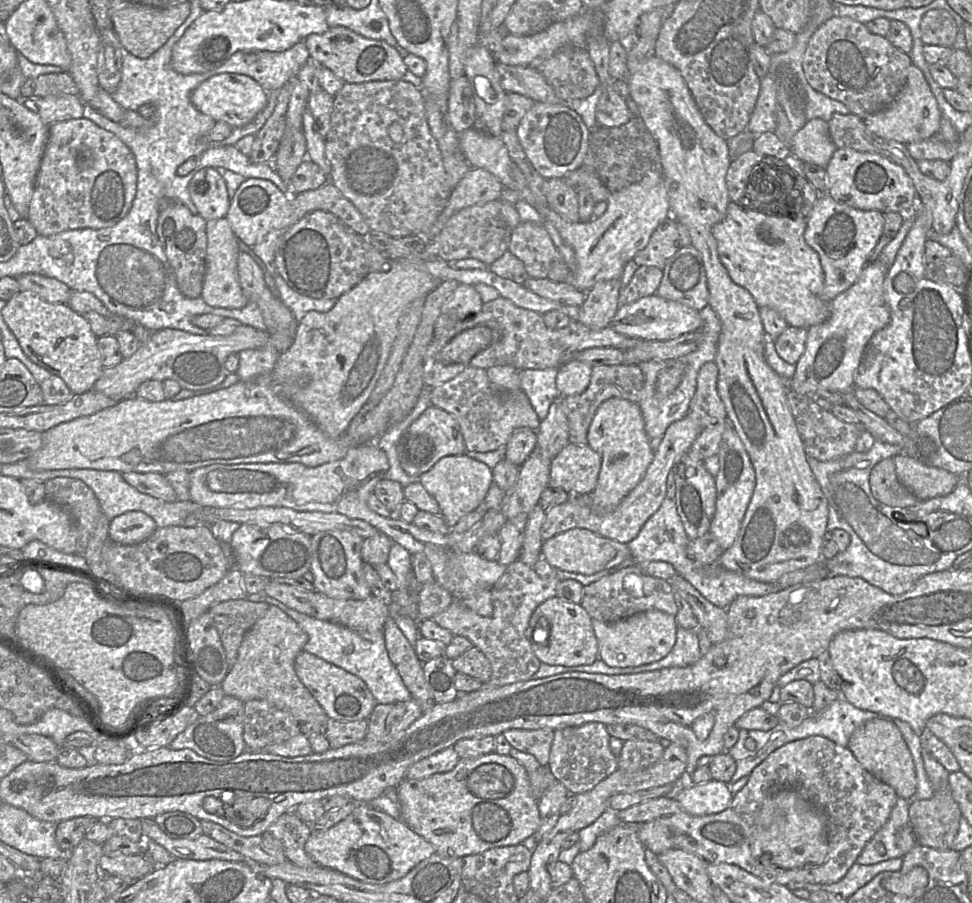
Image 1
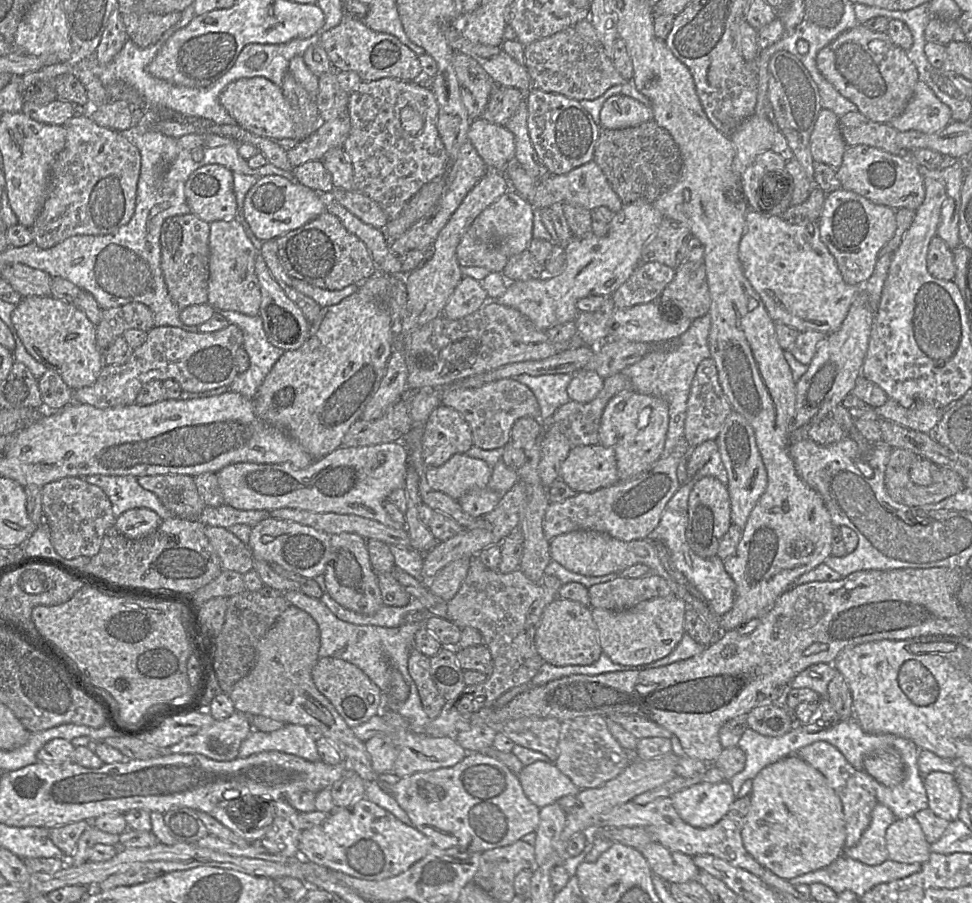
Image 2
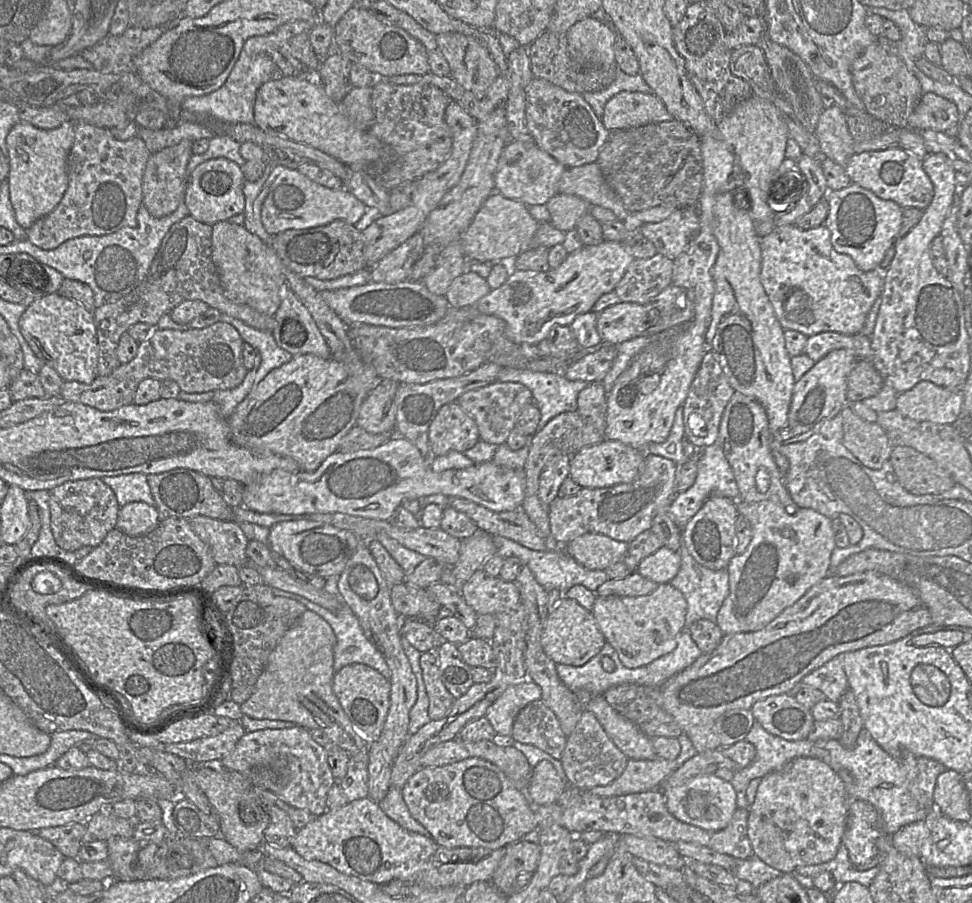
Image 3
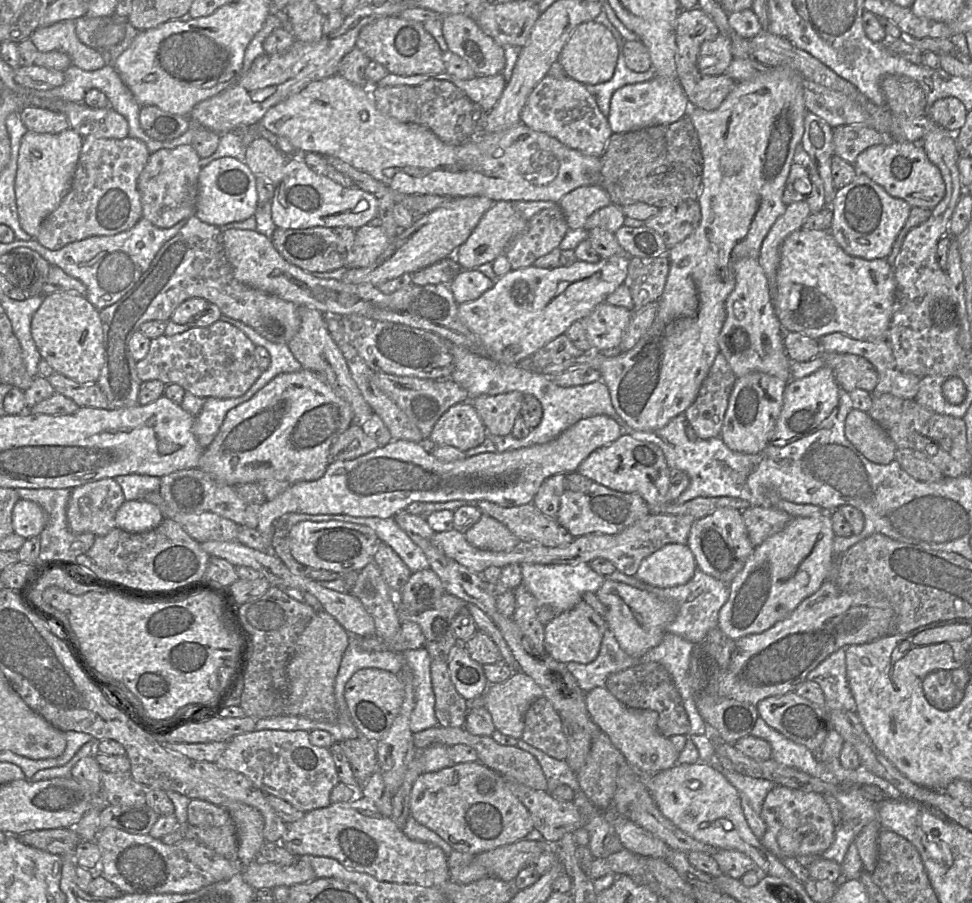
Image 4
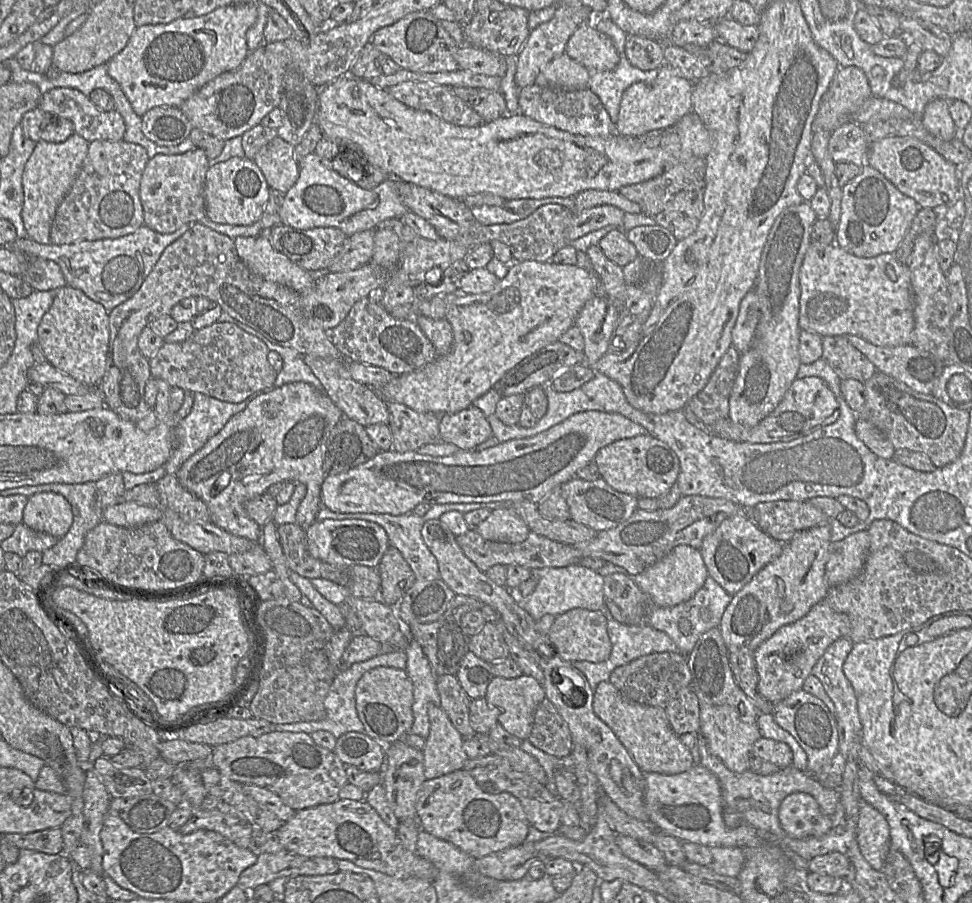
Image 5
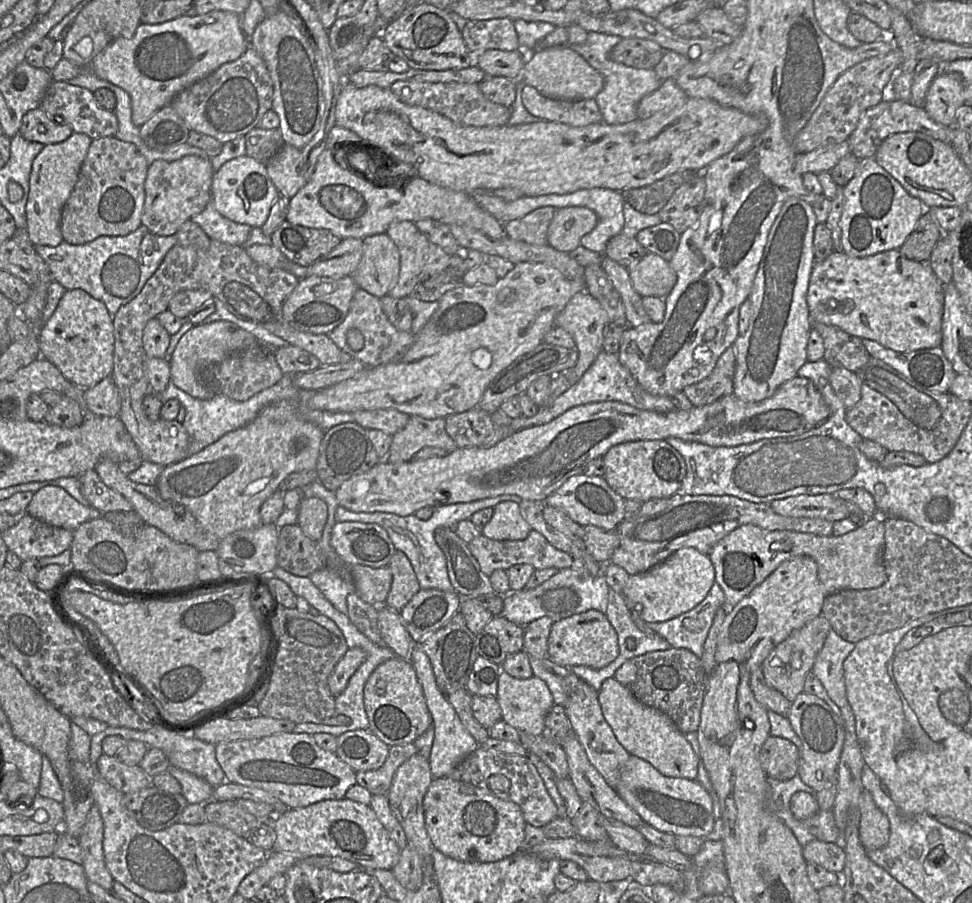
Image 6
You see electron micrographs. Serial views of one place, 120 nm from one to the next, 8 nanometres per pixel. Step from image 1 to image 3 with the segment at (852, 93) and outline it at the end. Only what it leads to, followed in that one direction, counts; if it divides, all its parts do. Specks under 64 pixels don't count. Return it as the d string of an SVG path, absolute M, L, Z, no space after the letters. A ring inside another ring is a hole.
M878 36L878 43L867 47L851 65L855 92L865 105L865 111L890 128L908 127L908 118L918 105L922 87L918 78L898 57L894 43Z

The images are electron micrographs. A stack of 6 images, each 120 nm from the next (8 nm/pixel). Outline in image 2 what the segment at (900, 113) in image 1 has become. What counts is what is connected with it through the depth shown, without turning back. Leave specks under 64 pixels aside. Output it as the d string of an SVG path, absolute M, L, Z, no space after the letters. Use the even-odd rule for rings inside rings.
M918 80L913 96L904 111L888 124L898 132L916 130L934 133L943 129L951 121L950 108L937 98L926 83Z

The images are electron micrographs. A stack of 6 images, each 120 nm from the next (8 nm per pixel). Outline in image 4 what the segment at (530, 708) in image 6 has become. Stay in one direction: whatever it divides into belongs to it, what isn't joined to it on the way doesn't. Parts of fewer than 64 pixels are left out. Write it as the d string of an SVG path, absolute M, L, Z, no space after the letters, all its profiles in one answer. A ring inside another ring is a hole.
M516 671L504 682L488 686L484 694L484 706L492 716L496 730L518 740L523 733L527 709L534 700L542 696L543 690L529 675Z

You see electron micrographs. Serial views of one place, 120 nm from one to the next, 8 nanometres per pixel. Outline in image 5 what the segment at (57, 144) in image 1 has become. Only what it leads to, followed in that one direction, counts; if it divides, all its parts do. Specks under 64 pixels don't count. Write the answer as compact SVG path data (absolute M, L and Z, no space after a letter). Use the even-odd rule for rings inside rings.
M124 139L89 142L81 169L56 210L50 231L51 244L119 238L142 226L143 208L139 188L149 159L143 146Z

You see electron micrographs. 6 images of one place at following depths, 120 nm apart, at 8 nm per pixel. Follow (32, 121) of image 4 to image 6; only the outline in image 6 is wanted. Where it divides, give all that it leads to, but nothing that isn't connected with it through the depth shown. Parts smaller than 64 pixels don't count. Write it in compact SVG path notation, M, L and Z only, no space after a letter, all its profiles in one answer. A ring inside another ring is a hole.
M37 107L23 116L19 134L28 141L47 145L63 142L73 132L70 125L58 123L41 107Z

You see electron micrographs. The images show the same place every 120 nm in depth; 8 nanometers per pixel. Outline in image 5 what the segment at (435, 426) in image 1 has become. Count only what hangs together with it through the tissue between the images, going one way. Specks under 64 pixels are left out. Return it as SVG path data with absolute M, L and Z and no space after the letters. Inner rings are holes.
M474 405L439 417L442 442L454 444L461 451L474 450L493 436L487 417Z

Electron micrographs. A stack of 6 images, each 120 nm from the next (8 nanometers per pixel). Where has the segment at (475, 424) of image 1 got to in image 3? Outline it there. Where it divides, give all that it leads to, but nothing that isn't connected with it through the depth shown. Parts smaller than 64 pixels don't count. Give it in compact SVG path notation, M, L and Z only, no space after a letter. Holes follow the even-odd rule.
M498 382L468 391L457 398L456 403L475 421L480 440L501 445L504 444L515 427L519 414L528 405L534 403L531 391L521 383Z

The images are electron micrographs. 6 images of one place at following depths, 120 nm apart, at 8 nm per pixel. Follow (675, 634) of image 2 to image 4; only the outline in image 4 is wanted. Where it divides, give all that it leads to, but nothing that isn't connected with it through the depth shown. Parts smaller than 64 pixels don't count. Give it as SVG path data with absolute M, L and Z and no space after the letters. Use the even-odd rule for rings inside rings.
M605 580L595 595L607 608L604 617L607 628L613 632L620 648L632 657L639 657L657 646L677 614L677 605L673 601L622 582Z

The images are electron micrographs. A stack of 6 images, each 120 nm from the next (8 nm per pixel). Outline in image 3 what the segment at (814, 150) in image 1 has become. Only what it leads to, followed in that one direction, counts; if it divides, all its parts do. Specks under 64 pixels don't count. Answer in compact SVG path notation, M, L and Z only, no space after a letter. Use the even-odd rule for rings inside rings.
M827 104L819 117L815 135L822 154L835 163L846 166L854 154L854 140L848 130L847 116L837 105Z

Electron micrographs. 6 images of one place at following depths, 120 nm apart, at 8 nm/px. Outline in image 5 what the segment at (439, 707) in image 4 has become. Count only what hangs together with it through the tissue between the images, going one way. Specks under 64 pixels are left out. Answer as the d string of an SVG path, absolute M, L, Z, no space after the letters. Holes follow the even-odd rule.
M437 676L436 686L440 698L439 706L446 712L453 726L464 738L475 736L469 720L471 700L456 676Z

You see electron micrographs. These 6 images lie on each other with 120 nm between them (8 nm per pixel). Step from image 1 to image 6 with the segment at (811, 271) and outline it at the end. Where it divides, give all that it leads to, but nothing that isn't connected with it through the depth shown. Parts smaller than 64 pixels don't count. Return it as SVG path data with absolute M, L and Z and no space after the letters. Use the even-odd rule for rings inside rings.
M898 249L863 258L833 251L813 266L807 304L813 322L838 327L896 352L911 352L941 345L944 287L928 262L909 260Z

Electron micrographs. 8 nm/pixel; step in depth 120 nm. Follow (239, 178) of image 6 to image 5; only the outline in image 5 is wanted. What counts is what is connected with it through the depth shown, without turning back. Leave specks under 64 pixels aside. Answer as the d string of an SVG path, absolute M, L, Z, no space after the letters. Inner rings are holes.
M232 157L210 166L206 173L205 215L211 221L229 225L251 225L260 220L270 187L252 159Z

